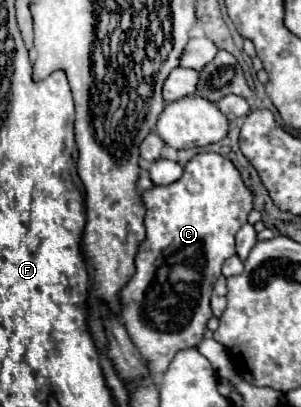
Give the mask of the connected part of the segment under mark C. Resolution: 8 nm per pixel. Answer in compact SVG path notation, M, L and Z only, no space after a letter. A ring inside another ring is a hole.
M214 152L196 154L184 166L184 176L176 184L154 186L142 194L142 200L146 206L146 240L136 254L136 274L122 290L122 322L140 356L148 362L150 372L164 374L178 350L196 346L202 340L206 322L212 316L212 286L222 274L224 260L236 252L234 236L254 208L254 200L234 162Z

